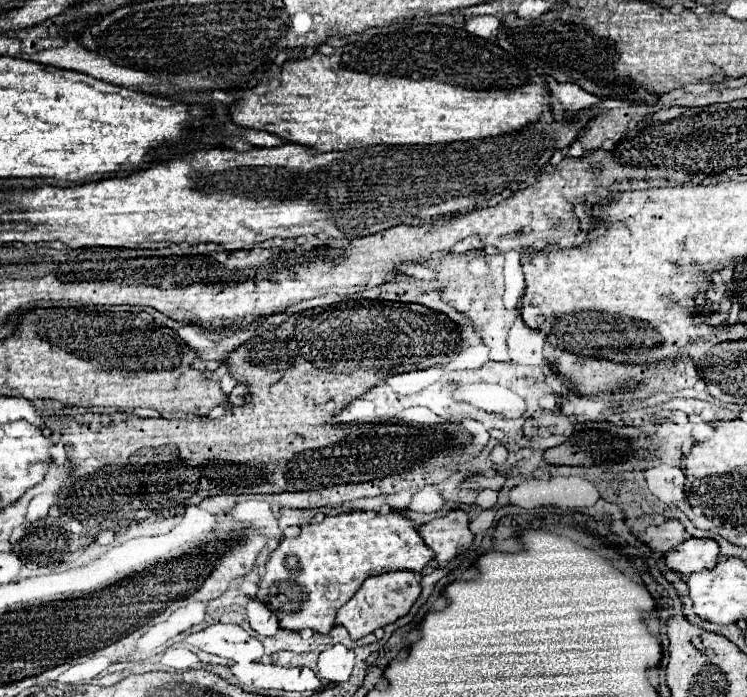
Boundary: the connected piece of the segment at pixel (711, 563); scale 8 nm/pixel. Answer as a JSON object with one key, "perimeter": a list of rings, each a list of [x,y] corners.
{"perimeter":[[[690,538],[670,554],[664,554],[664,562],[670,570],[688,576],[692,572],[712,570],[718,564],[718,556],[720,556],[720,548],[716,540]]]}

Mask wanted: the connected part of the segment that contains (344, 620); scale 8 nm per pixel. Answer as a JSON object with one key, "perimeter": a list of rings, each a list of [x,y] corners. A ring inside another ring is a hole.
{"perimeter":[[[390,572],[374,578],[366,578],[366,582],[360,586],[360,590],[354,594],[354,598],[338,610],[336,624],[344,626],[352,640],[360,640],[368,634],[372,634],[376,628],[384,628],[386,624],[396,622],[398,618],[406,616],[412,604],[420,596],[420,578],[422,574],[412,574],[412,572]]]}

